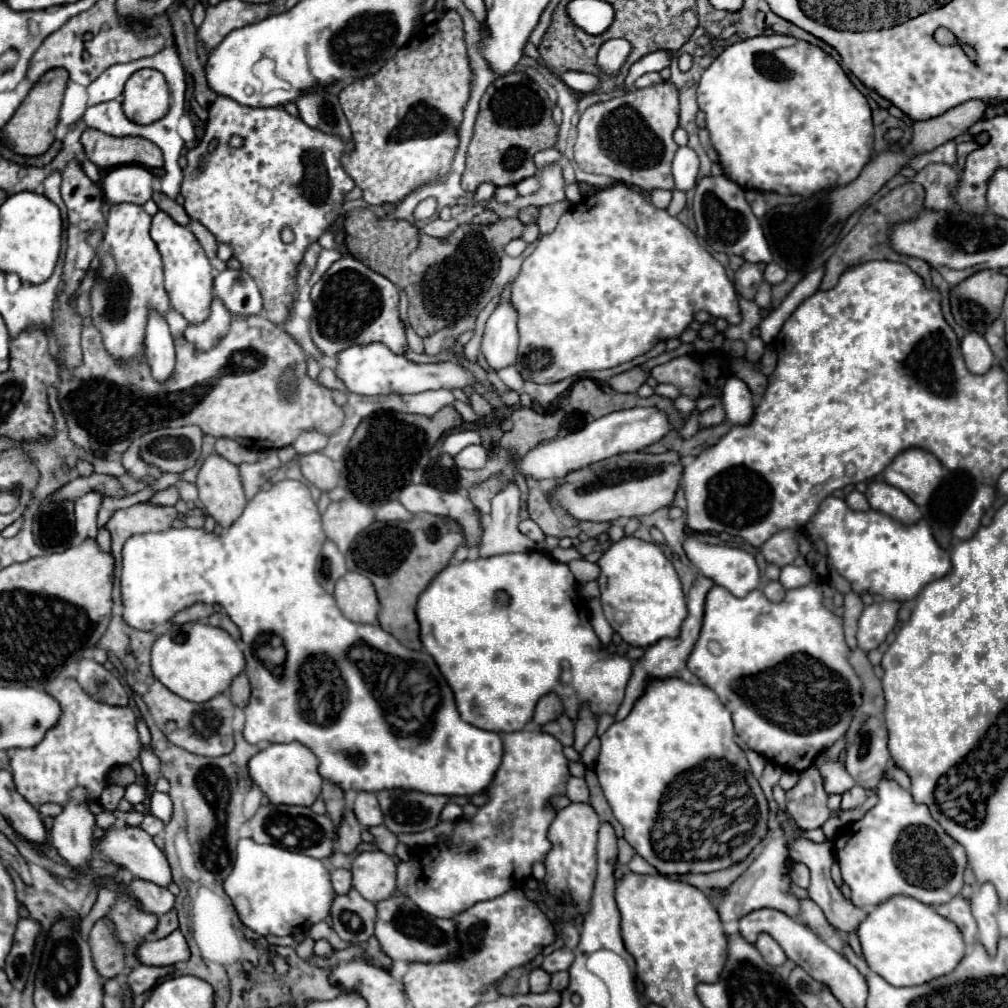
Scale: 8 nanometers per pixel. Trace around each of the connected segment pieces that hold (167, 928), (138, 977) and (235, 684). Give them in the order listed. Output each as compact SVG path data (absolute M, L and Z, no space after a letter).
M171 910L171 912L163 914L163 916L159 916L159 924L157 924L155 932L153 932L153 938L165 938L173 930L177 930L177 926L179 926L179 922L177 922L177 916L175 916L175 910Z
M139 964L137 968L133 968L127 978L125 984L133 994L143 994L145 990L153 988L157 984L159 978L163 978L165 974L173 972L173 966L165 966L165 968L155 968L155 966L143 966Z
M241 672L239 676L235 676L235 680L231 682L229 686L229 696L231 696L231 702L239 708L245 708L247 702L249 702L249 694L251 694L251 686L249 686L249 680L247 676Z

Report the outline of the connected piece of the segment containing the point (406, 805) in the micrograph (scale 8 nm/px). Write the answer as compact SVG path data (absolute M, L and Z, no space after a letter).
M383 790L377 794L385 826L393 834L413 834L435 828L447 796L431 796L411 790Z

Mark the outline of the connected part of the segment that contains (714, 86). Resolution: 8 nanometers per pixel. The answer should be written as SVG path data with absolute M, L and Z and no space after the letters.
M771 34L771 36L755 36L743 42L737 42L729 48L725 48L715 62L703 72L697 88L699 96L699 108L707 116L707 130L711 134L711 142L719 154L719 164L723 166L723 172L729 180L737 182L745 190L761 190L761 192L777 192L777 194L801 194L801 196L811 196L823 188L829 186L839 186L839 184L849 184L855 180L861 172L861 168L867 164L871 150L873 150L873 122L871 122L871 108L865 100L865 96L851 84L847 74L841 70L841 66L821 48L797 40L793 36L781 36L781 34Z

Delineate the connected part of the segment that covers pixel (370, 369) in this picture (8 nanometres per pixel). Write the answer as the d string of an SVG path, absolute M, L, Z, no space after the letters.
M367 344L367 346L351 346L337 356L335 372L345 388L353 394L361 396L379 396L379 394L417 394L425 390L439 390L439 388L463 388L471 386L481 396L487 396L487 388L479 384L465 368L455 362L441 362L441 364L417 364L407 360L403 354L391 352L385 344Z

